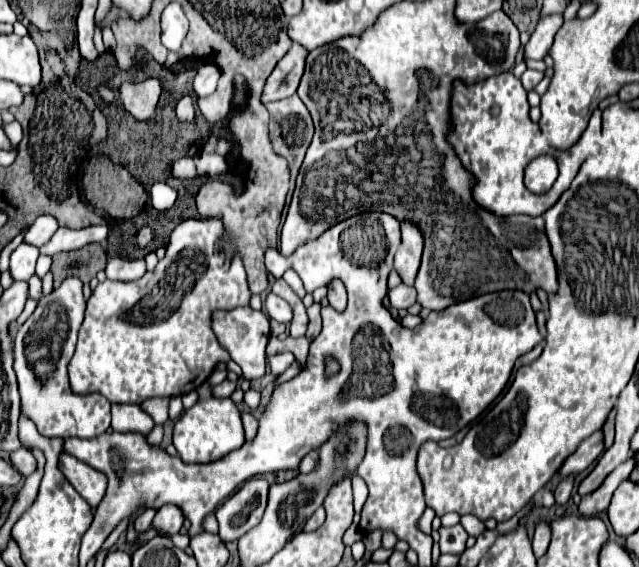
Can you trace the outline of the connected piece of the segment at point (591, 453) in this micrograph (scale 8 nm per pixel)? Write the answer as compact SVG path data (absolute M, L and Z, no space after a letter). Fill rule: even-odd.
M597 430L587 440L583 440L579 448L565 460L565 464L559 470L561 476L583 472L589 464L593 464L601 456L601 452L603 452L603 430Z

